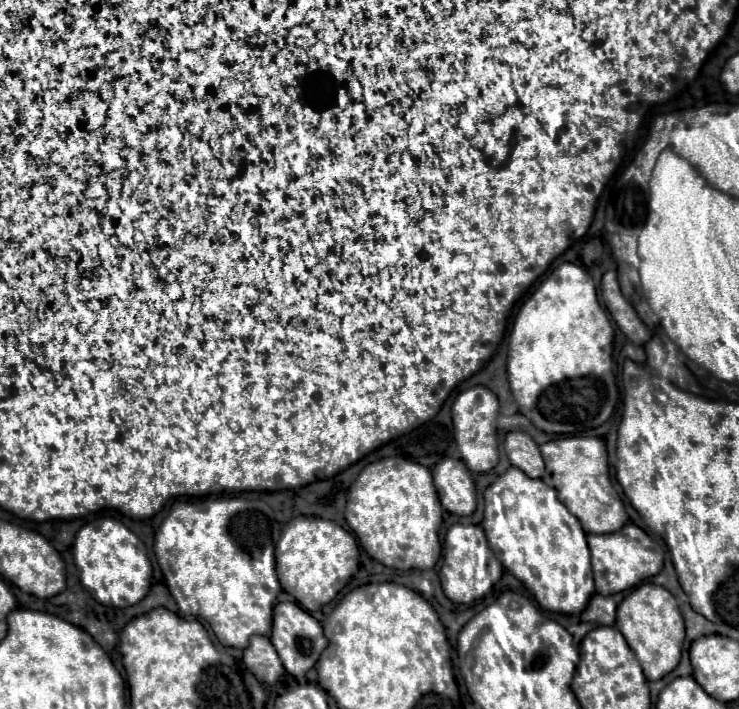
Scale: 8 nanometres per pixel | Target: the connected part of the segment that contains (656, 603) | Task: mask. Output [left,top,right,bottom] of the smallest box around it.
[616,584,684,680]

